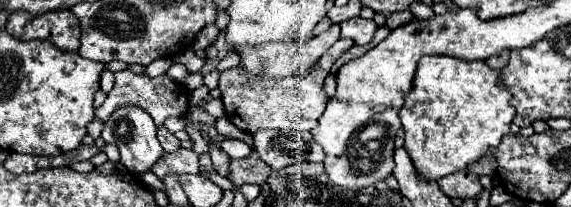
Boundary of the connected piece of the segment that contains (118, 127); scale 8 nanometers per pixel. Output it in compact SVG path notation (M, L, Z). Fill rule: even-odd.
M125 105L113 111L113 115L105 121L105 129L101 133L105 143L113 143L119 147L121 153L121 165L127 167L133 173L143 175L145 171L151 169L151 165L161 157L163 147L157 141L157 127L151 119L151 115L147 115L145 109L139 109L135 105Z

